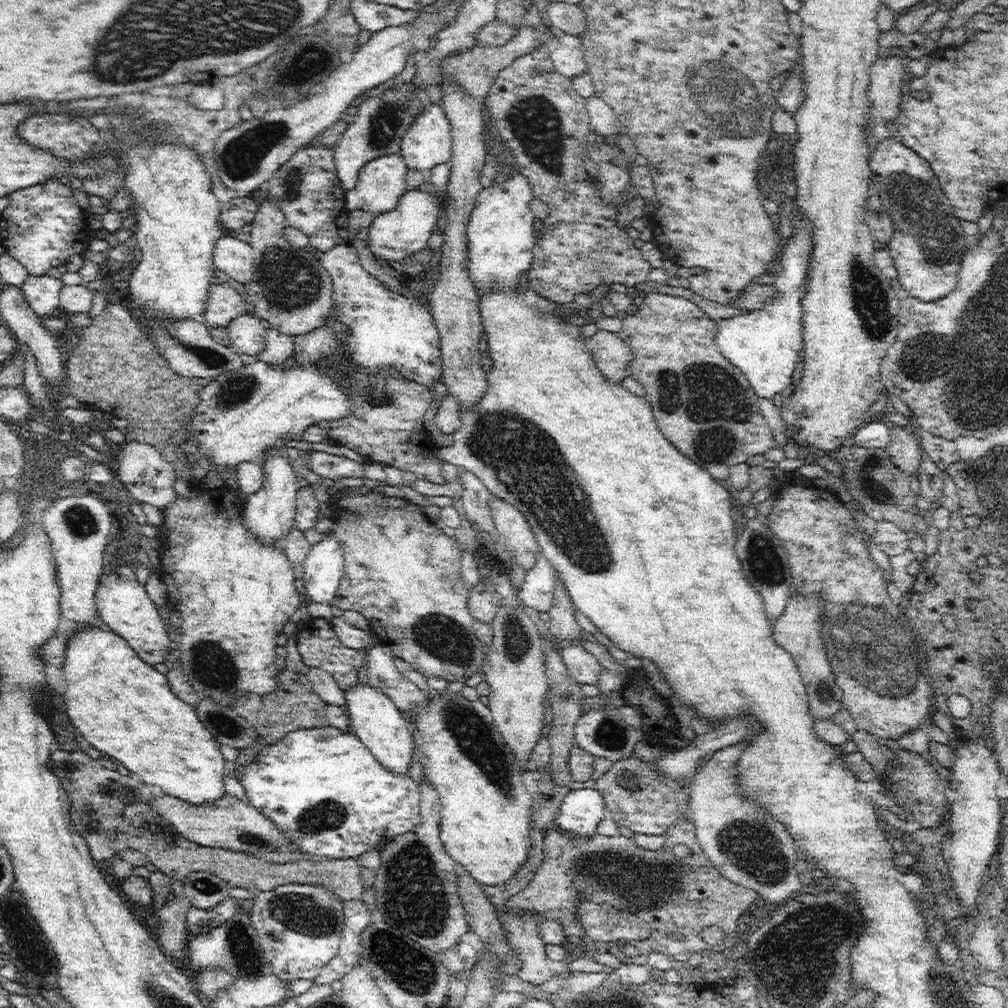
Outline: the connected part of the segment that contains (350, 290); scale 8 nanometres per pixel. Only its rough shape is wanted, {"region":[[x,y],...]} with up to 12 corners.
{"region":[[328,250],[345,354],[433,388],[443,376],[428,296],[367,275]]}

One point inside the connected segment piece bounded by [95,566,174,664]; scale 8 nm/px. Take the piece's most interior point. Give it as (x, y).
(122, 602)

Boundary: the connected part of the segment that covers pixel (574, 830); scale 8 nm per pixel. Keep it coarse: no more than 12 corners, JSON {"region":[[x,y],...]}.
{"region":[[596,788],[563,791],[558,827],[596,834],[605,802]]}

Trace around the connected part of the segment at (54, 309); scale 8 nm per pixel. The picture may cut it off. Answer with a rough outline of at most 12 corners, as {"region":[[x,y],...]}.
{"region":[[29,274],[20,289],[32,311],[60,313],[62,280]]}

